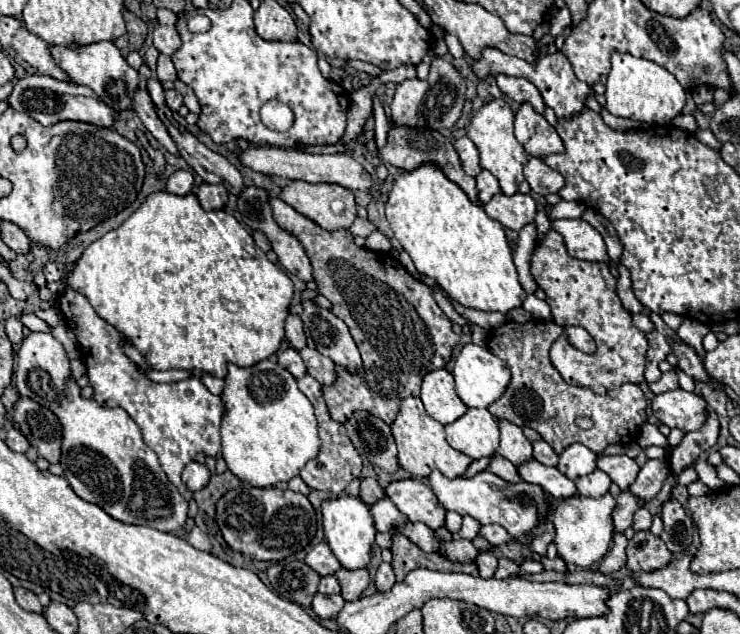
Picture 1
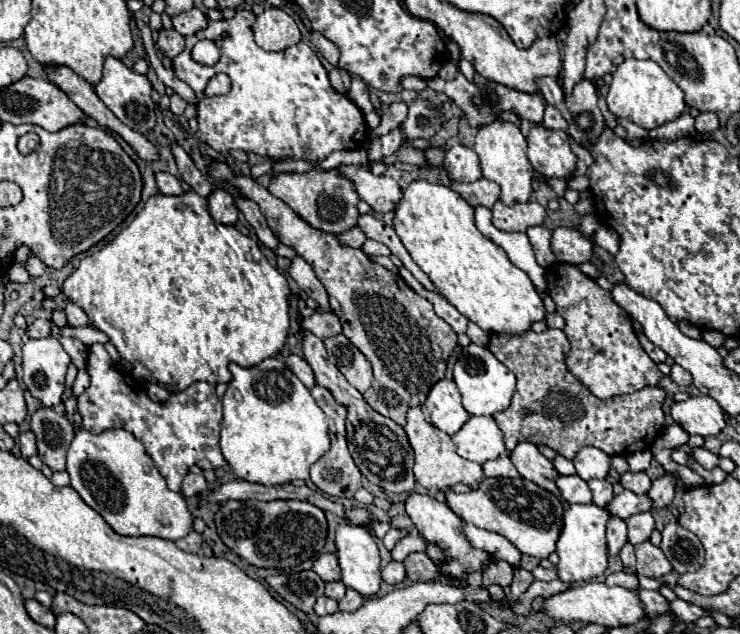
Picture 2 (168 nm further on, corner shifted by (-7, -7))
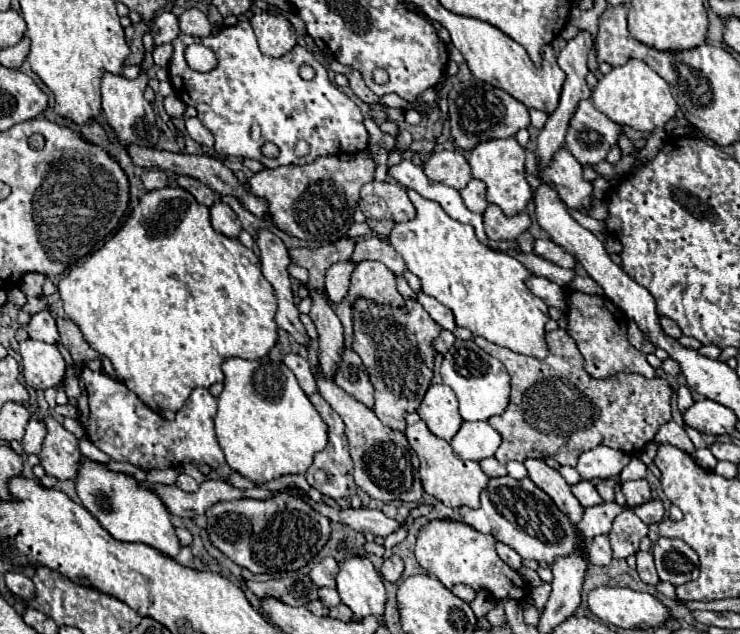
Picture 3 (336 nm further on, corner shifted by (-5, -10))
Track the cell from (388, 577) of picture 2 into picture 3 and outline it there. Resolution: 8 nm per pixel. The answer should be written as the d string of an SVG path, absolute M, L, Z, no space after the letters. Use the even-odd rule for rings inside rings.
M398 555L388 557L388 559L384 561L382 569L380 569L382 577L384 577L386 581L390 581L390 583L396 583L396 581L402 577L402 571L404 571L404 563L402 563L402 559L400 559Z

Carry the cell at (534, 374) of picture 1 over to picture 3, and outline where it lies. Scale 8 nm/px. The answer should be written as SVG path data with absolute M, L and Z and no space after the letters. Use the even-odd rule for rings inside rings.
M564 329L546 333L544 339L548 345L548 355L544 359L518 355L506 347L486 341L484 337L474 339L474 343L480 349L484 349L488 355L500 359L512 377L510 405L506 407L506 411L502 415L488 419L488 423L502 435L502 445L496 451L496 459L500 463L506 465L510 461L524 461L528 457L536 457L536 459L552 457L560 465L576 467L582 451L594 449L602 443L606 447L624 451L628 455L638 455L646 447L646 443L650 443L654 439L658 427L672 419L672 415L670 415L672 389L666 379L660 379L660 377L646 379L646 377L634 375L634 373L632 375L616 375L612 379L592 379L582 369L582 355L580 355L574 339Z

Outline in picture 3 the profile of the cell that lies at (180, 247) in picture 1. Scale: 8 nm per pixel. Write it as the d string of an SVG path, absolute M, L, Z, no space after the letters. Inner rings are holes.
M162 187L162 189L146 193L140 199L138 207L130 213L126 223L122 225L122 229L110 241L106 241L102 249L92 253L82 265L72 267L70 273L60 279L58 293L62 297L66 315L80 327L80 331L84 333L90 347L96 349L100 355L108 357L116 369L118 381L122 381L126 387L130 387L154 411L160 411L160 409L178 411L194 387L210 387L214 383L224 381L222 363L226 359L230 359L230 357L262 359L270 353L270 349L276 345L276 339L278 339L278 325L274 321L276 295L274 295L274 287L262 275L260 259L256 257L256 253L252 249L244 247L238 239L230 239L230 237L214 231L210 225L210 215L208 215L206 207L200 205L182 187Z

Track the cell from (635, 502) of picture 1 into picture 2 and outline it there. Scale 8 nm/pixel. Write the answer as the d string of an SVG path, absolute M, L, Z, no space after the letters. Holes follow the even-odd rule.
M610 518L606 526L606 544L608 544L608 554L616 556L620 548L626 544L626 522L620 518Z

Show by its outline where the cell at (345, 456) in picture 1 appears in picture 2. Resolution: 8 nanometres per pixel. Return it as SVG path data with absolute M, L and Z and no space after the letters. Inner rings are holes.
M314 386L310 392L312 392L316 404L326 412L326 416L330 420L330 440L332 440L332 448L328 450L328 454L324 454L316 464L310 466L310 480L322 492L326 492L328 496L334 496L334 498L352 498L354 492L362 488L362 474L356 468L356 464L354 464L354 460L352 460L352 456L348 452L348 446L346 446L346 432L344 432L346 408L342 404L338 404L332 398L332 394L326 388L322 388L322 386Z

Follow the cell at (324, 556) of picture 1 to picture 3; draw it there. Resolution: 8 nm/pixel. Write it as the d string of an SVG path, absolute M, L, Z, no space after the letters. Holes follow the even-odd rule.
M326 557L310 571L310 579L318 587L336 587L336 581L334 581L336 573L338 573L338 563L332 557Z

